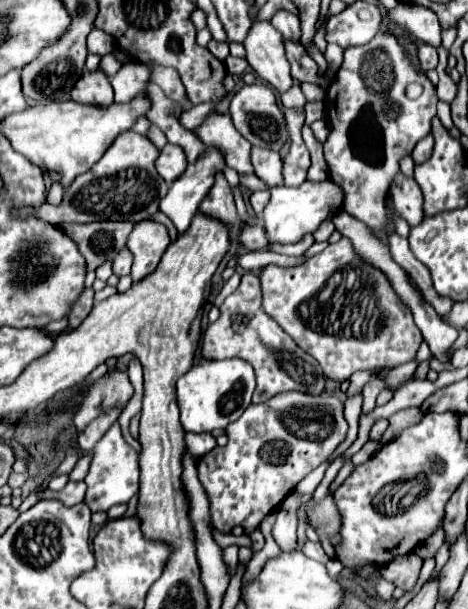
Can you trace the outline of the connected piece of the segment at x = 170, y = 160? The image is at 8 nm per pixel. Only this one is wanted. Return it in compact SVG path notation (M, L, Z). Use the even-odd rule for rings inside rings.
M166 145L160 153L160 157L156 159L156 169L160 173L160 177L170 185L174 179L178 179L184 169L186 169L186 155L182 151L182 147L178 145Z

